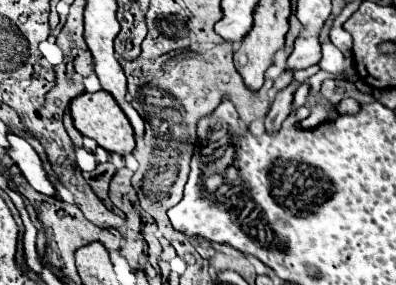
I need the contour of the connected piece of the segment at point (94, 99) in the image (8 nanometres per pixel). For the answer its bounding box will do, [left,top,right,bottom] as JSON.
[70,91,134,155]

